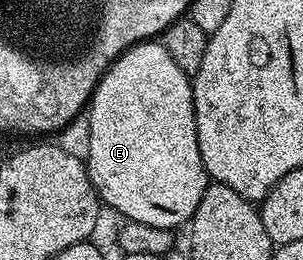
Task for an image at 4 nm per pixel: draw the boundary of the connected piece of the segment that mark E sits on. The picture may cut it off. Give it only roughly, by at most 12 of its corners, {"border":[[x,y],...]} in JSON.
{"border":[[158,40],[86,114],[104,206],[186,226],[209,178],[191,81]]}

